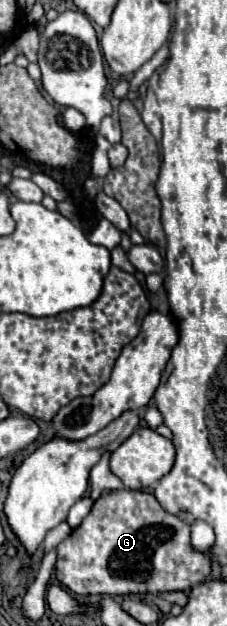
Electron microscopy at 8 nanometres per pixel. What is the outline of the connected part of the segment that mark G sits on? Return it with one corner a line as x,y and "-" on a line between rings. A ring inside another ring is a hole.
114,490
102,494
94,500
82,524
56,546
56,578
82,596
186,592
198,586
210,572
210,556
190,546
190,526
168,514
144,490

